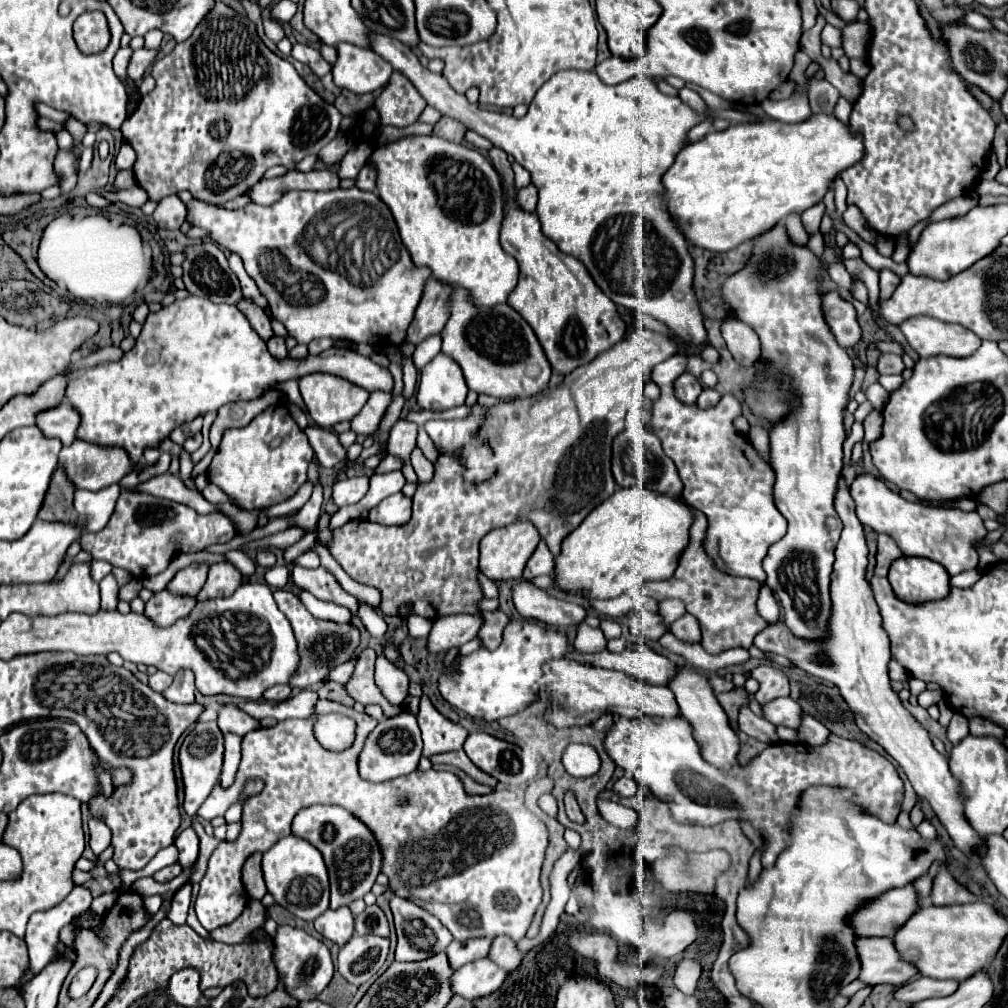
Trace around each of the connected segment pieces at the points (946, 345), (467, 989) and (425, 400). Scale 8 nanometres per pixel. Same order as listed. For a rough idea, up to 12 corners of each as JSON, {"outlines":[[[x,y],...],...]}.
{"outlines":[[[936,318],[900,326],[920,356],[970,356],[980,338]],[[488,958],[458,968],[454,994],[476,1000],[498,990],[506,972]],[[438,354],[420,372],[420,410],[466,402],[460,366]]]}

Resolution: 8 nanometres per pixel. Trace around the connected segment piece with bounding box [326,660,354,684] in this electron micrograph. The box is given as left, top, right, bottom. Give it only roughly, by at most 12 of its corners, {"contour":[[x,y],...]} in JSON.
{"contour":[[352,660],[330,670],[326,680],[344,684],[352,674]]}

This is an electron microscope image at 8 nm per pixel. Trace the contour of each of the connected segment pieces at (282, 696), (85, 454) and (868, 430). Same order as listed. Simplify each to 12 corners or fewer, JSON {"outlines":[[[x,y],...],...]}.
{"outlines":[[[272,686],[264,692],[266,700],[282,702],[290,698],[290,686]],[[74,440],[58,464],[74,488],[102,490],[132,472],[122,448]],[[874,409],[864,420],[864,440],[877,440],[882,434],[883,416]]]}

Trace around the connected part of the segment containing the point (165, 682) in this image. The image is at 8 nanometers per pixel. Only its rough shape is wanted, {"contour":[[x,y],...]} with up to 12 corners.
{"contour":[[160,670],[148,678],[154,692],[164,692],[172,676]]}

